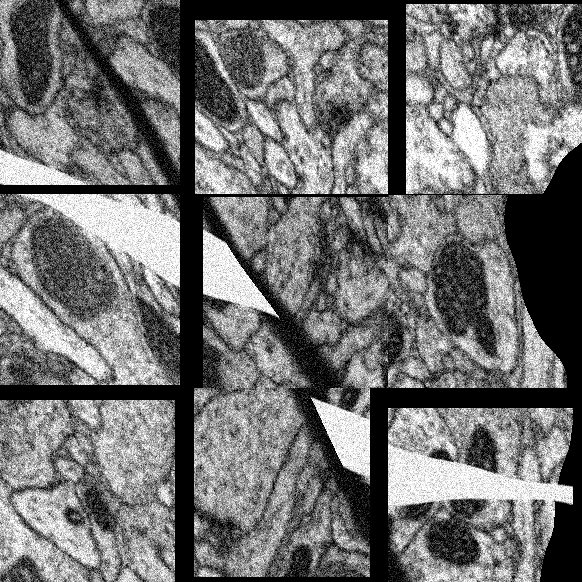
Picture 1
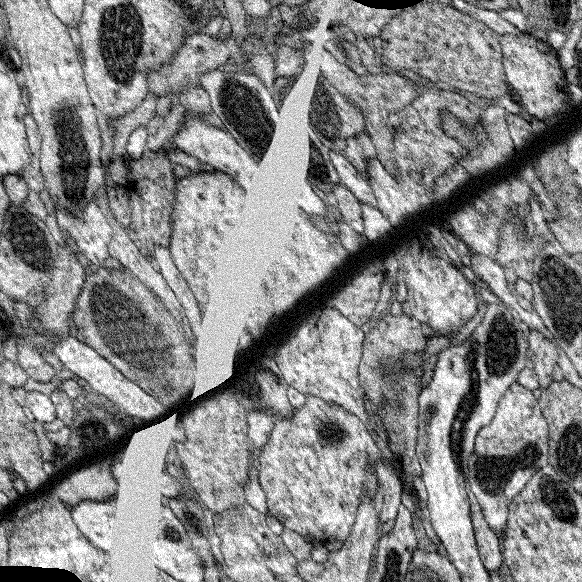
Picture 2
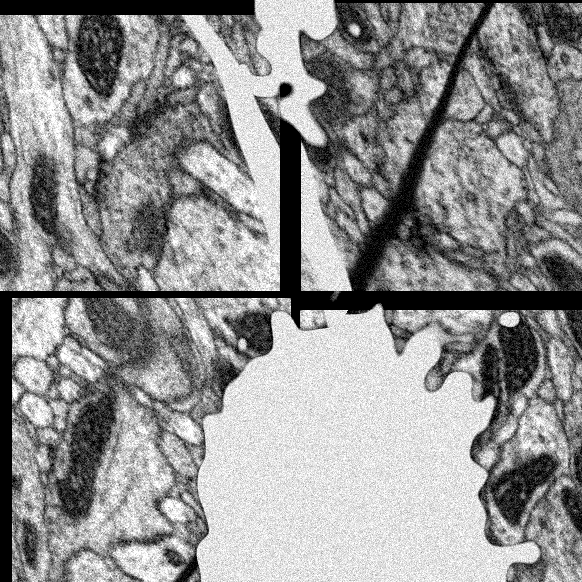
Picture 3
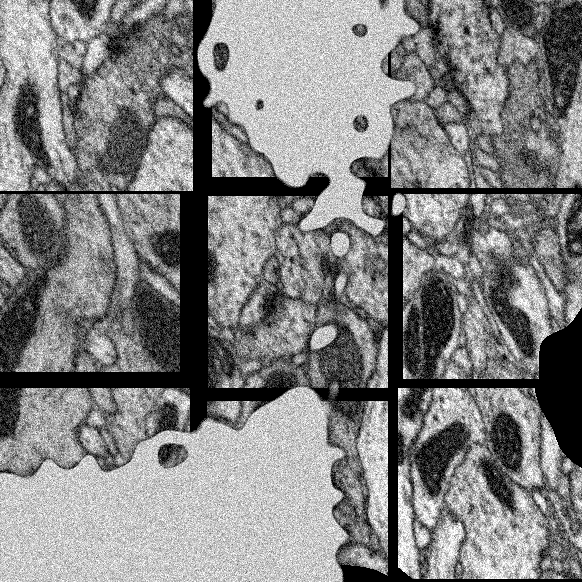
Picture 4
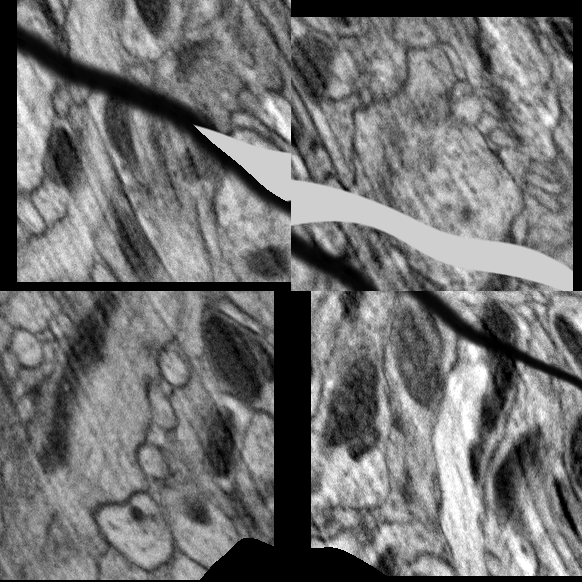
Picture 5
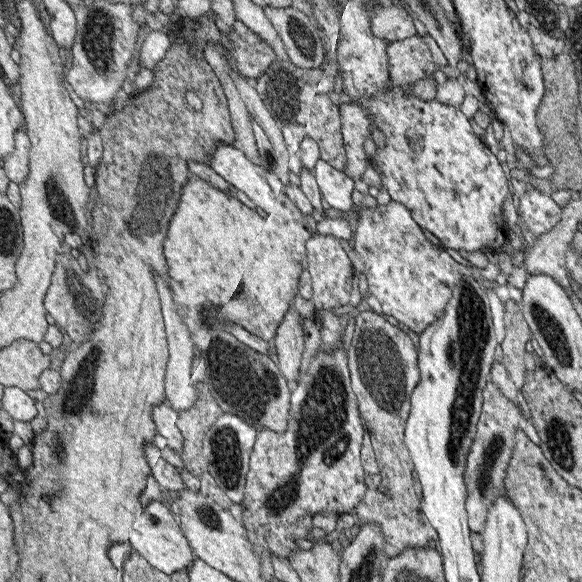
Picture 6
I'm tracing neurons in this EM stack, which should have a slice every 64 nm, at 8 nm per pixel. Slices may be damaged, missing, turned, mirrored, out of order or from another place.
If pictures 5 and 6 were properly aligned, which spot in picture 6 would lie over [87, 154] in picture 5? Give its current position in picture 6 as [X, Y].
[33, 228]

